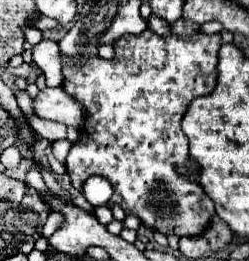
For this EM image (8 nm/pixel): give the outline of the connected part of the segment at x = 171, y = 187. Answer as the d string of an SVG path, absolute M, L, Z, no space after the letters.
M145 29L141 35L121 37L115 45L115 59L107 61L93 57L77 63L75 59L63 57L63 89L75 97L87 115L87 123L81 129L81 139L71 147L65 167L75 189L81 189L89 175L101 175L113 185L111 205L121 205L125 213L135 213L147 227L159 229L165 235L193 235L201 233L215 213L213 201L205 195L199 183L189 179L185 167L189 149L187 137L181 131L181 119L195 97L209 95L217 83L217 51L221 47L219 35L197 33L193 37L179 35L157 35Z

